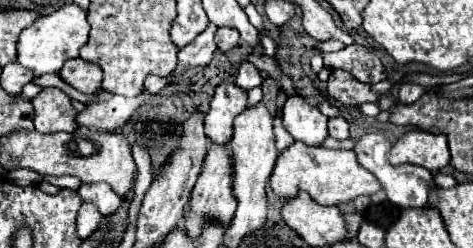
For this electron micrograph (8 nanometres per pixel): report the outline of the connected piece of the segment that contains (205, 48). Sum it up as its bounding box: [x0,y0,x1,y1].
[166,24,216,82]

